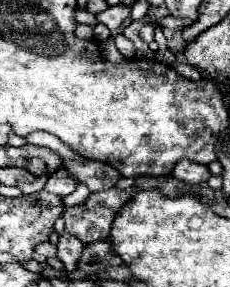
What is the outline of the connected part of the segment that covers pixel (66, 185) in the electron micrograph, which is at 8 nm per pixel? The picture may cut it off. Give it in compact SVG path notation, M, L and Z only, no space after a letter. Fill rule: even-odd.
M59 168L55 174L51 174L51 176L47 178L45 190L47 190L47 192L53 192L53 194L59 194L59 196L67 196L67 194L71 194L77 186L79 186L79 182L67 172L67 168Z

